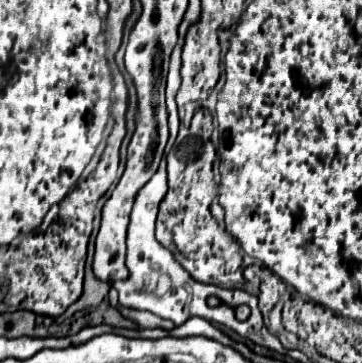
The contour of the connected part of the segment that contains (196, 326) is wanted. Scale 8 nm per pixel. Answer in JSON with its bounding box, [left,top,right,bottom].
[173,318,233,346]

